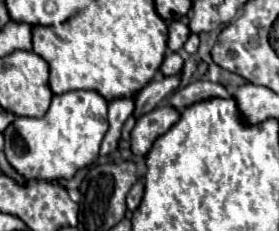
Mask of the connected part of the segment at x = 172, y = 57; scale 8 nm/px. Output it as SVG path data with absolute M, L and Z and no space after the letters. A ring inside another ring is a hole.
M167 51L165 61L161 65L161 73L163 75L177 75L177 73L181 73L181 69L183 69L183 57L179 53Z

